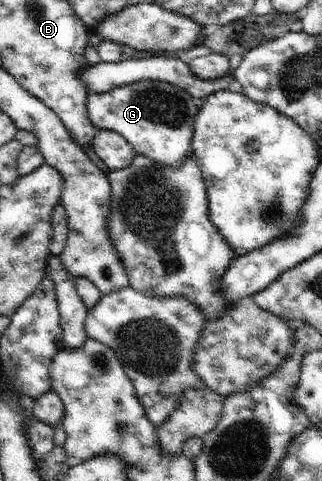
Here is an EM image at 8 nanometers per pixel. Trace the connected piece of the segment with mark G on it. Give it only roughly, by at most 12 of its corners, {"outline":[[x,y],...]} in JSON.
{"outline":[[145,80],[85,104],[100,132],[168,168],[189,157],[201,109]]}

